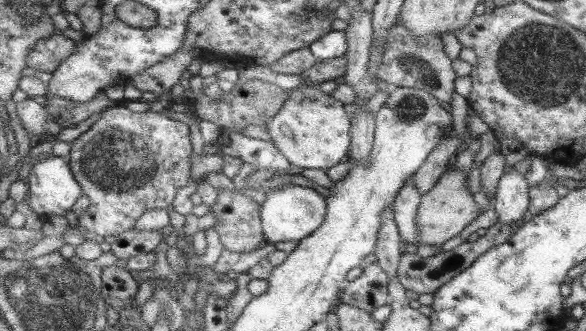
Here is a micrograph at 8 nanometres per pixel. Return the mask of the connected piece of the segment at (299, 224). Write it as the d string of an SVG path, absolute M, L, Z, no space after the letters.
M289 185L275 189L268 195L266 203L262 206L262 223L264 235L268 243L285 241L301 242L311 236L319 227L323 226L327 217L326 198L317 193L315 189L301 185Z

